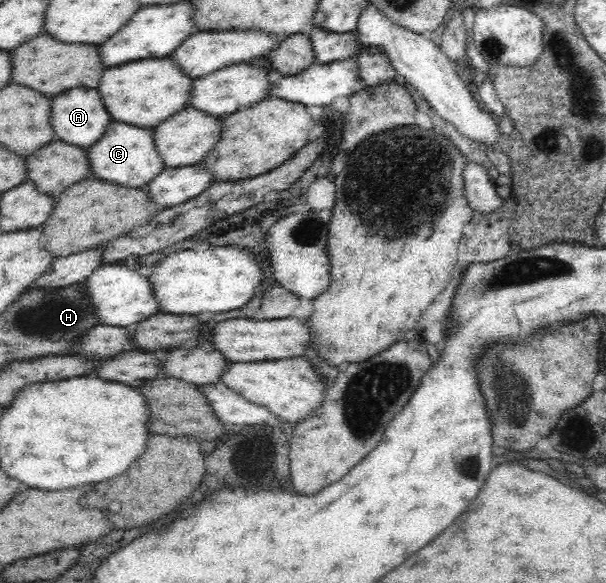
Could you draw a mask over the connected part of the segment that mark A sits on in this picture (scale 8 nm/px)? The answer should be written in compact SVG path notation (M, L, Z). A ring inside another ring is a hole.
M73 88L53 99L52 121L56 139L88 149L103 137L113 119L109 117L104 99L97 89Z

